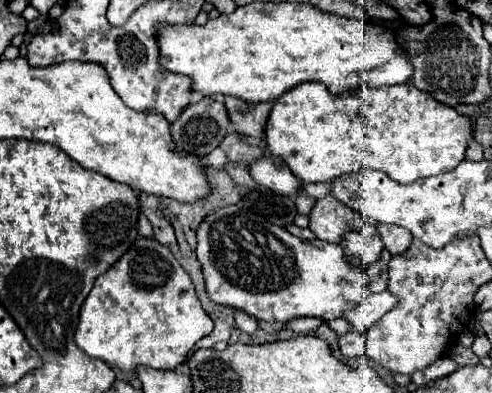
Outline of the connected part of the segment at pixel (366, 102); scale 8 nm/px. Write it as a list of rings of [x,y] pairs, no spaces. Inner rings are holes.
[[[300,84],[276,100],[266,124],[266,144],[272,154],[280,156],[302,182],[330,182],[342,174],[360,172],[364,168],[386,172],[400,184],[412,184],[418,178],[438,176],[454,170],[474,136],[474,126],[468,116],[458,114],[454,108],[434,100],[430,94],[414,88],[412,84],[388,88],[360,88],[344,96],[332,96],[324,84]]]

